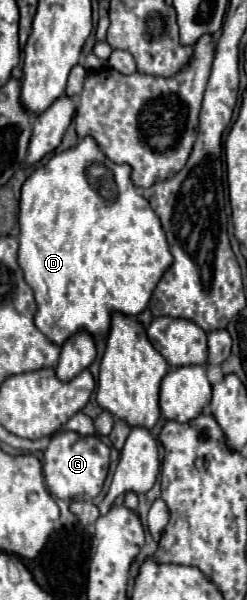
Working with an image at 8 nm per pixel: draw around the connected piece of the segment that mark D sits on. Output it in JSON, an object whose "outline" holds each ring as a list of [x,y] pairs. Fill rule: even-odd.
{"outline":[[[83,138],[75,148],[55,154],[25,180],[19,228],[17,262],[35,292],[35,326],[57,346],[79,330],[85,330],[93,338],[107,336],[113,312],[125,316],[141,314],[149,304],[153,288],[173,264],[161,222],[149,202],[133,186],[131,168],[111,162],[93,138]]]}

